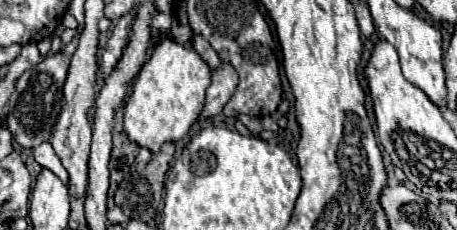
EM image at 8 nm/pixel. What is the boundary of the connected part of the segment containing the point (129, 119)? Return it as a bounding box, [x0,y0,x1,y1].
[123,39,211,153]

